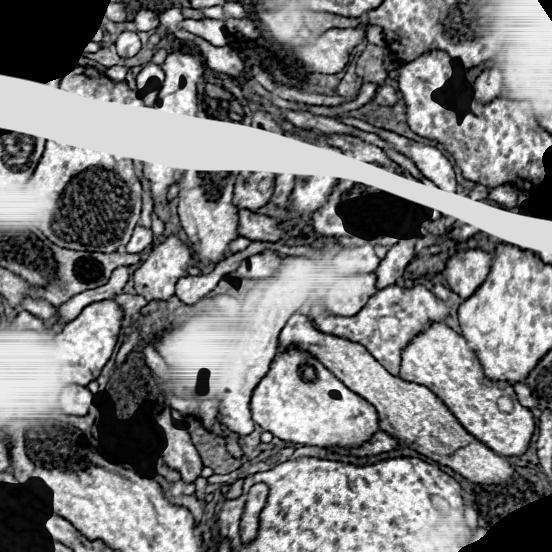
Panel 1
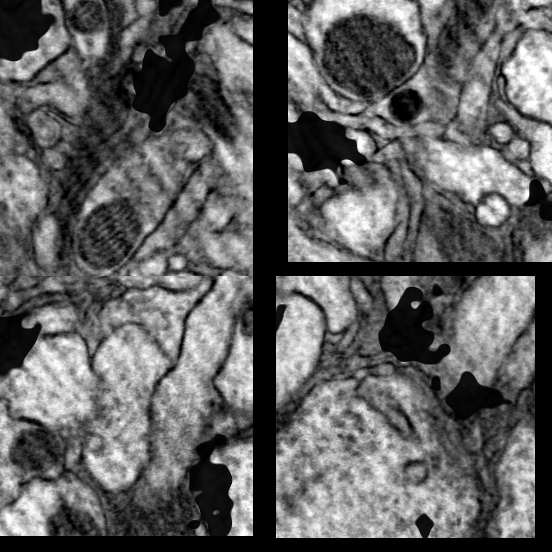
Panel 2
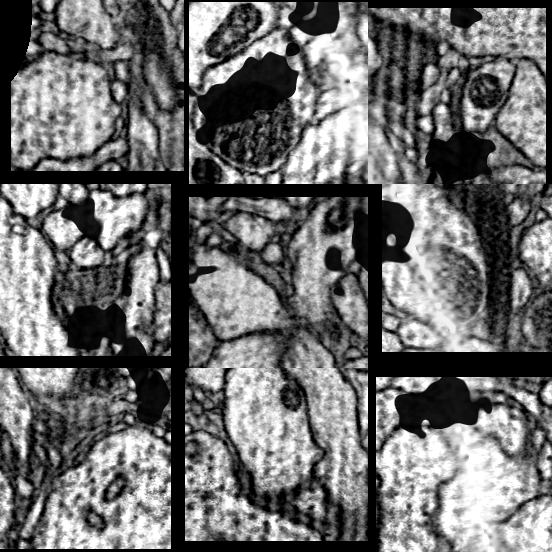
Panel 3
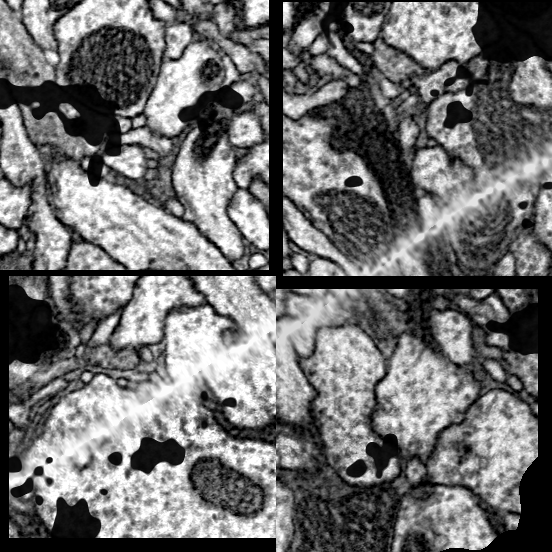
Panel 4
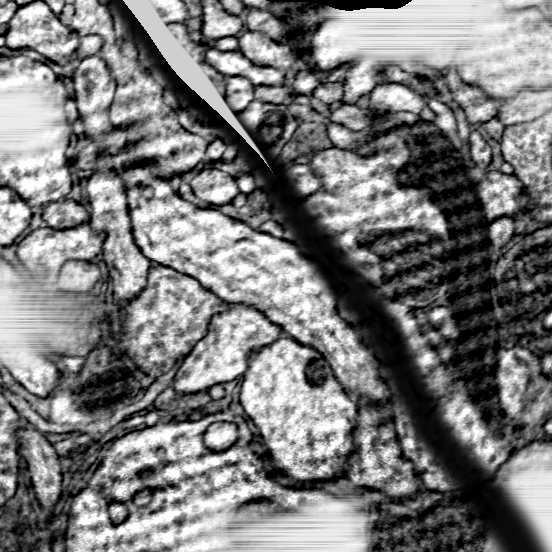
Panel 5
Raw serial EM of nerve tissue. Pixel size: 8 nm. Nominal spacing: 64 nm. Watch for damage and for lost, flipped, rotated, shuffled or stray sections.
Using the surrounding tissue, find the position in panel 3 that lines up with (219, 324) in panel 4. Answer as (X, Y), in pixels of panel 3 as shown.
(281, 387)

